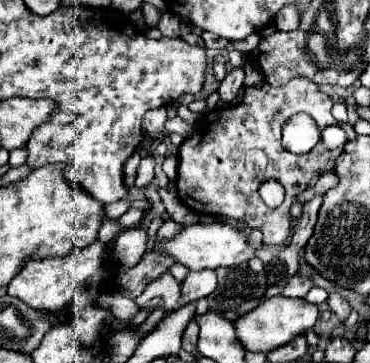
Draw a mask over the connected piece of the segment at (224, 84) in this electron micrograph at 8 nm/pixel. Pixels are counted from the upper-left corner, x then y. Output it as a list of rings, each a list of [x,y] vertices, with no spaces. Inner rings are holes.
[[[240,68],[230,70],[226,74],[226,78],[220,82],[220,88],[218,88],[220,102],[230,102],[240,92],[242,82],[244,82],[244,70],[240,70]]]

